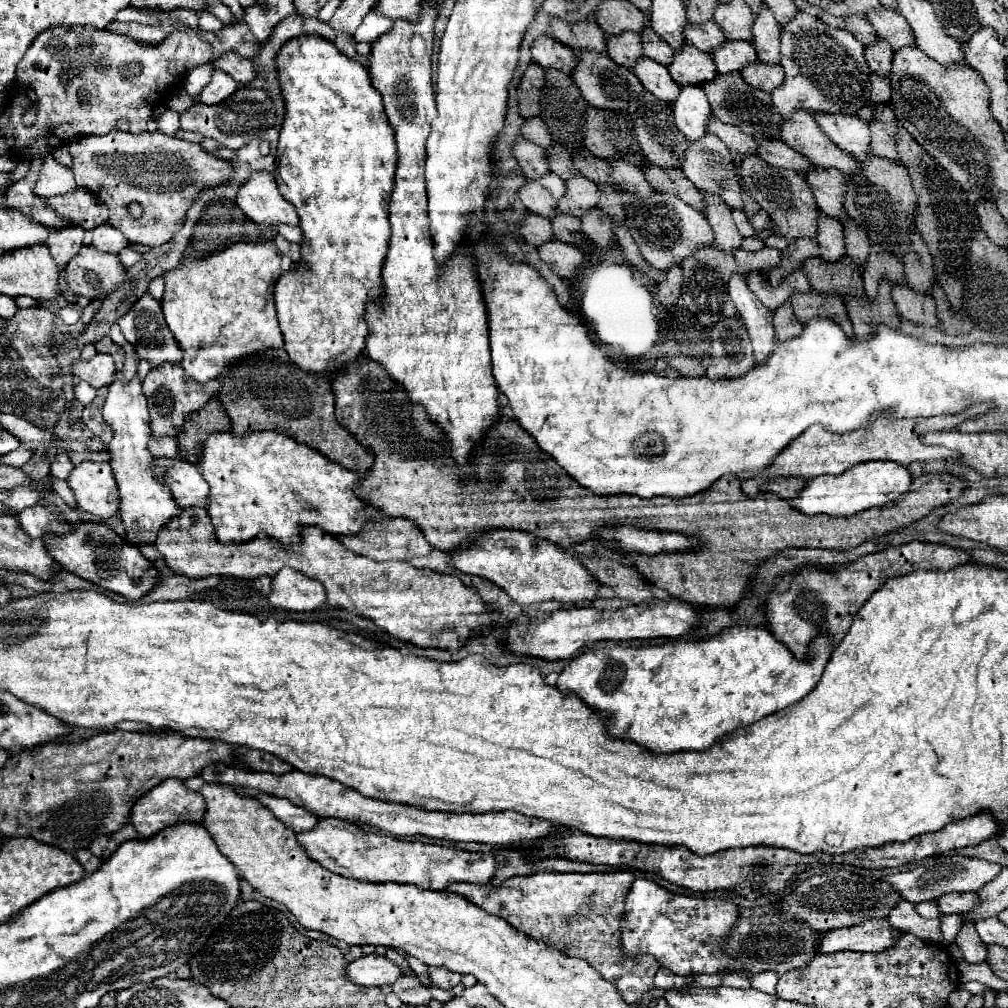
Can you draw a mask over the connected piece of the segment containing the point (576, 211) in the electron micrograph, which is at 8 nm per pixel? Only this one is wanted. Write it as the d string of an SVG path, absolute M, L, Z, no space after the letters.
M576 174L574 178L570 178L566 182L566 188L568 188L568 192L560 200L560 208L558 208L560 212L582 218L588 210L598 206L600 190L598 190L598 186L594 182L590 182L582 174Z

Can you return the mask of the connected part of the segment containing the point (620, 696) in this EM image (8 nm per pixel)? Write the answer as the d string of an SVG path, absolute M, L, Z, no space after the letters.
M734 626L722 630L710 640L678 640L662 646L614 646L592 648L570 660L556 680L562 694L572 692L590 710L596 710L606 720L606 732L612 738L636 742L650 752L684 752L708 750L718 738L766 718L790 704L802 700L818 684L822 670L832 654L830 638L822 636L812 642L810 660L796 660L792 652L778 642L768 628Z

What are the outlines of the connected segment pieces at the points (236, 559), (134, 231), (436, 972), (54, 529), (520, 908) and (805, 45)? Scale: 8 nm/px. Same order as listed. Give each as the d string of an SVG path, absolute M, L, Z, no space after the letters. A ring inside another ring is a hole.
M184 508L166 528L158 532L154 544L166 564L190 578L206 576L234 576L244 580L256 580L260 576L278 574L284 566L290 566L304 576L324 582L328 608L344 608L362 618L372 620L380 630L392 634L402 642L412 642L420 648L440 648L456 652L462 642L482 626L490 626L498 614L488 614L476 588L468 588L458 576L436 574L432 570L418 570L408 562L374 562L366 556L356 556L346 550L336 536L322 528L304 528L302 544L280 544L266 534L254 538L254 542L222 546L216 542L212 522L204 508ZM358 560L358 566L356 566Z
M112 130L104 136L80 136L74 142L70 142L68 148L74 158L72 172L74 172L76 184L94 192L94 196L108 206L108 210L110 210L108 222L114 228L124 232L130 242L138 242L138 244L146 244L146 246L160 246L168 238L174 238L174 234L186 222L186 212L188 212L192 200L196 198L196 194L202 192L204 188L214 188L214 186L232 182L232 174L234 174L228 160L212 156L200 144L178 140L178 138L166 136L162 132L126 134L126 132ZM190 186L196 186L198 192L192 194ZM132 202L138 202L142 206L140 218L130 216L128 204L132 204Z
M430 966L430 978L432 978L432 984L442 988L442 990L452 990L458 982L460 982L460 974L456 972L450 972L446 968L434 968Z
M32 506L18 514L18 520L30 538L44 538L46 532L54 536L62 536L74 530L72 524L58 518L46 506Z
M542 872L534 876L514 876L502 886L492 884L450 884L444 892L460 894L482 910L504 918L512 928L520 930L536 942L544 942L566 956L582 958L594 966L604 980L612 982L622 998L632 1004L654 986L654 974L660 964L648 954L626 958L622 954L620 920L624 914L624 900L634 882L632 872L614 874L560 874Z
M798 12L792 22L782 28L782 68L784 68L784 86L772 92L772 100L782 118L790 118L794 110L802 108L808 112L840 112L840 114L858 114L860 108L870 104L870 68L862 54L864 46L850 34L836 28L824 26L820 20L812 20L808 12Z

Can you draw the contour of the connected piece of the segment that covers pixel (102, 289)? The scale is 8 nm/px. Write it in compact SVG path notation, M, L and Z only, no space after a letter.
M84 246L78 256L70 260L66 268L66 282L76 296L102 300L126 282L126 268L116 254Z

